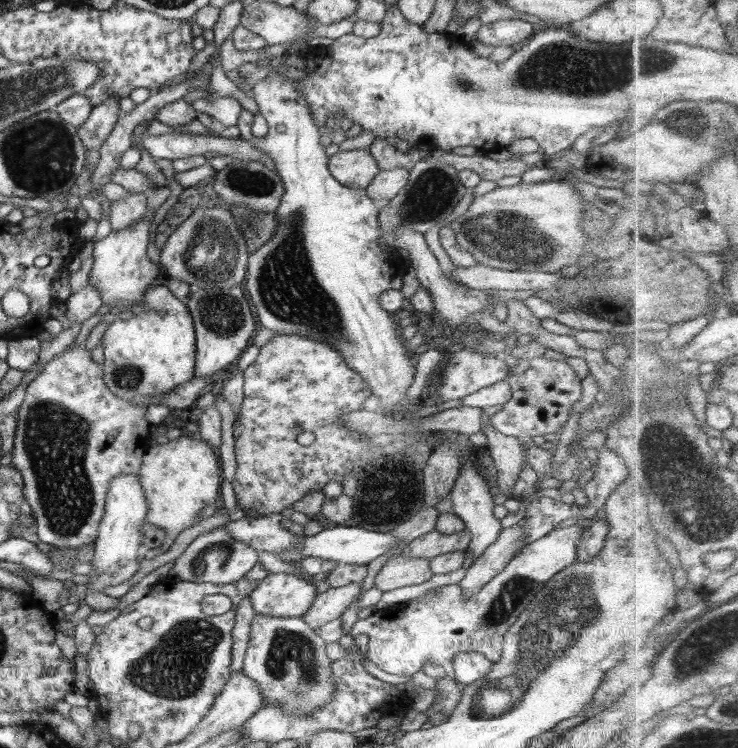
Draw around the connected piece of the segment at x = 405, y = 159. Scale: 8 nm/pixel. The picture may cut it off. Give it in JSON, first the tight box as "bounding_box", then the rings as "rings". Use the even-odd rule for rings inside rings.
{"bounding_box":[366,137,422,171],"rings":[[[398,137],[376,138],[366,149],[374,156],[380,171],[396,168],[412,170],[422,155],[420,149]]]}

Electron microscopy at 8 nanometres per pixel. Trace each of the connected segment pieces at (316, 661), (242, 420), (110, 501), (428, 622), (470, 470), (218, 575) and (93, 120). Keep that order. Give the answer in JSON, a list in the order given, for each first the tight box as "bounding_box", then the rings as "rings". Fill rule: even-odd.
[{"bounding_box":[242,613,336,715],"rings":[[[255,613],[250,632],[242,671],[260,685],[264,705],[280,703],[286,715],[308,715],[332,699],[332,691],[336,688],[330,672],[332,660],[326,655],[326,642],[302,617],[282,618]]]},{"bounding_box":[232,334,378,516],"rings":[[[277,334],[271,342],[268,342],[268,344],[259,349],[260,352],[257,359],[254,360],[248,368],[243,370],[245,378],[243,386],[244,401],[242,402],[238,419],[236,419],[233,424],[233,436],[235,442],[234,452],[237,462],[237,471],[232,480],[237,506],[242,508],[242,510],[255,509],[258,516],[280,513],[284,508],[292,506],[297,500],[300,500],[304,495],[307,495],[308,491],[323,489],[326,482],[337,481],[342,484],[347,473],[352,472],[352,470],[357,468],[364,469],[364,466],[372,460],[370,450],[374,452],[374,455],[378,455],[378,448],[374,448],[374,446],[366,446],[366,444],[364,444],[364,434],[360,434],[360,432],[356,432],[356,430],[351,430],[350,428],[344,428],[344,420],[341,419],[341,416],[350,412],[355,412],[356,410],[363,410],[361,405],[366,399],[368,399],[368,397],[370,397],[371,388],[360,374],[352,370],[352,368],[344,362],[344,356],[342,356],[342,354],[326,344],[321,344],[309,340],[307,337],[297,335]],[[301,432],[313,432],[315,434],[314,442],[308,446],[299,444],[298,441],[296,441],[296,438],[298,438],[298,434]]]},{"bounding_box":[82,473,148,592],"rings":[[[138,473],[120,474],[108,483],[108,494],[104,505],[104,515],[95,542],[95,555],[90,560],[92,572],[82,578],[87,587],[94,591],[104,592],[108,586],[127,582],[140,568],[143,552],[141,526],[146,523],[148,501],[144,499],[144,489],[140,486]]]},{"bounding_box":[350,524,584,676],"rings":[[[577,524],[558,528],[549,532],[546,536],[524,545],[518,554],[512,558],[512,561],[504,567],[501,573],[493,576],[488,584],[484,584],[474,596],[464,596],[462,588],[457,584],[445,585],[434,590],[429,590],[423,596],[420,596],[407,603],[406,608],[397,610],[395,613],[380,615],[375,612],[366,619],[360,619],[354,623],[350,630],[350,636],[356,634],[368,635],[368,650],[366,657],[371,660],[384,672],[396,674],[396,676],[409,676],[416,674],[424,664],[434,663],[442,665],[446,661],[452,661],[460,651],[474,651],[480,653],[488,660],[496,663],[501,660],[503,649],[504,633],[508,631],[521,612],[524,612],[537,592],[543,588],[552,576],[560,572],[566,566],[577,562],[576,544],[582,538],[584,527]]]},{"bounding_box":[449,456,504,561],"rings":[[[470,456],[460,466],[458,478],[450,491],[449,497],[452,500],[452,513],[464,521],[465,530],[468,530],[472,535],[466,554],[470,555],[473,561],[476,561],[484,554],[484,550],[500,536],[504,525],[492,512],[495,506],[494,497],[490,488],[488,488],[488,484],[486,484],[486,480],[484,480],[484,476],[478,470],[476,462],[470,460]]]},{"bounding_box":[168,525,259,584],"rings":[[[225,525],[198,535],[187,550],[174,561],[168,577],[193,583],[230,584],[243,578],[258,561],[259,552],[246,542],[232,537]]]},{"bounding_box":[77,95,121,154],"rings":[[[112,95],[93,107],[88,120],[77,128],[78,137],[84,141],[86,154],[91,148],[99,147],[112,132],[121,112],[119,99]]]}]

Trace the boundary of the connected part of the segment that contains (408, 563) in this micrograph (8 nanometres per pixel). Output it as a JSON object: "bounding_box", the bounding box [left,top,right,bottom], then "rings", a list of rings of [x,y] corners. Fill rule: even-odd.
{"bounding_box":[373,555,432,593],"rings":[[[396,555],[390,557],[382,566],[376,575],[373,587],[384,593],[394,588],[422,584],[430,580],[432,575],[428,559]]]}

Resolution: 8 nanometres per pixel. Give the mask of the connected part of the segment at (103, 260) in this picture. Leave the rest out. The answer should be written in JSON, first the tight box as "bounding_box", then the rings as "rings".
{"bounding_box":[89,209,164,305],"rings":[[[147,209],[142,219],[138,219],[134,225],[126,227],[124,231],[112,230],[105,238],[94,240],[94,265],[89,275],[89,282],[101,291],[103,305],[114,304],[114,301],[119,300],[140,304],[144,292],[164,280],[160,265],[152,263],[146,254],[150,242],[150,220],[154,215],[154,210]]]}

